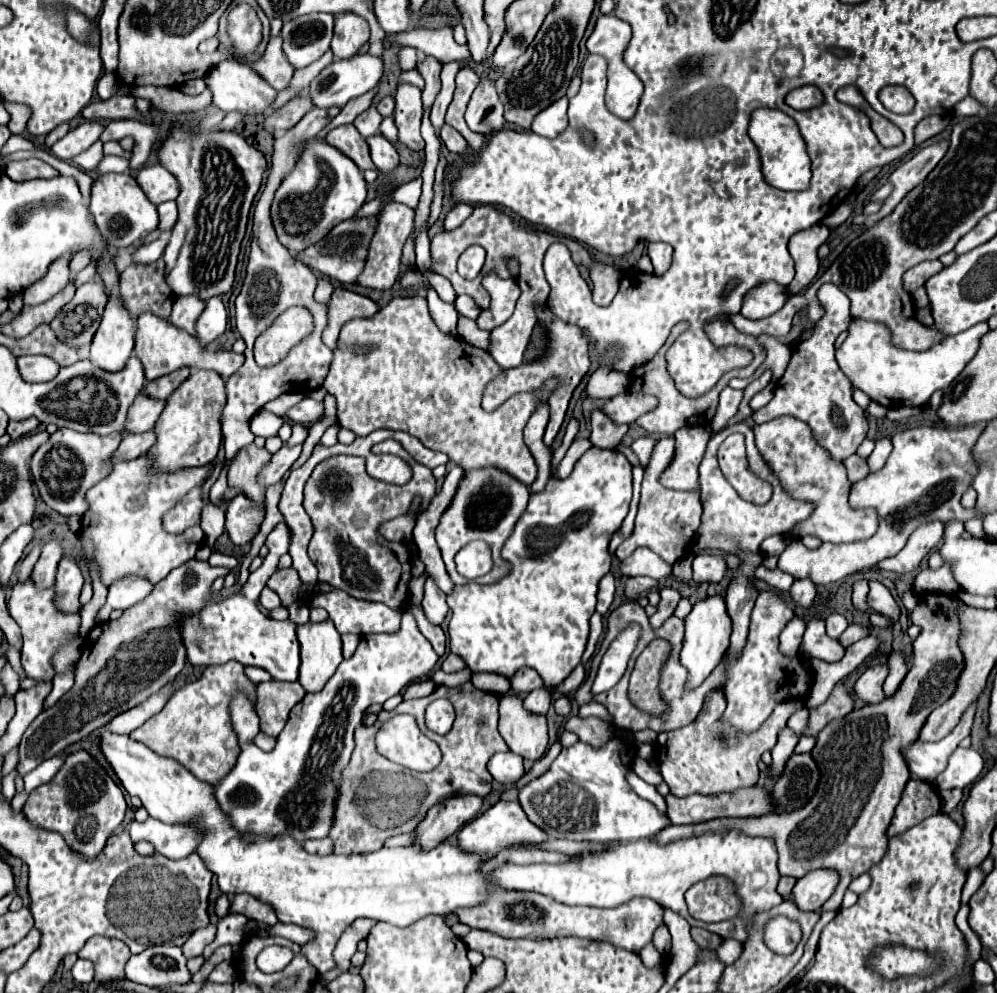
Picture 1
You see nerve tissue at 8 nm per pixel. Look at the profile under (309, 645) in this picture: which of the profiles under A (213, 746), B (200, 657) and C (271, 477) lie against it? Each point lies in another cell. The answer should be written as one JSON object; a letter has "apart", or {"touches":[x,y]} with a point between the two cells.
{"A":"apart","B":{"touches":[299,652]},"C":"apart"}

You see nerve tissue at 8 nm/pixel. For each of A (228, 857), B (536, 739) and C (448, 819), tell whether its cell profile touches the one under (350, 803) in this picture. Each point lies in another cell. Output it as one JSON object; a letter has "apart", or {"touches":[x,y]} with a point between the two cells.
{"A":{"touches":[358,853]},"B":{"touches":[498,726]},"C":{"touches":[445,799]}}

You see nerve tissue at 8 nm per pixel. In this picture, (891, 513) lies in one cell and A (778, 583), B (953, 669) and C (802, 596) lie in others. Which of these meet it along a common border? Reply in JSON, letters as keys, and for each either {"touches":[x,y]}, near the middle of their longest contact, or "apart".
{"A":{"touches":[786,572]},"B":"apart","C":{"touches":[810,578]}}

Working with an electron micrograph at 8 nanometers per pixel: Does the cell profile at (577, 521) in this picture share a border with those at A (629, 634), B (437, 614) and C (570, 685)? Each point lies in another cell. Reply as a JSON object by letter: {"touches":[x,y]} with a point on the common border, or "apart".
{"A":"apart","B":{"touches":[447,603]},"C":{"touches":[567,676]}}

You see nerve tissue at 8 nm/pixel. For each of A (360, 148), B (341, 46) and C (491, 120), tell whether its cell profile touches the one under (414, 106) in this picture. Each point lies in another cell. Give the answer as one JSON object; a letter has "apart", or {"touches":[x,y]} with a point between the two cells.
{"A":"apart","B":"apart","C":"apart"}

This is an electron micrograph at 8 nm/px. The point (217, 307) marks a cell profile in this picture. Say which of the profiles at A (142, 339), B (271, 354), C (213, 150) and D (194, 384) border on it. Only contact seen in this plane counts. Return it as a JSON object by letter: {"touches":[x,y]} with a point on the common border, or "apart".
{"A":{"touches":[199,341]},"B":"apart","C":{"touches":[213,296]},"D":"apart"}

